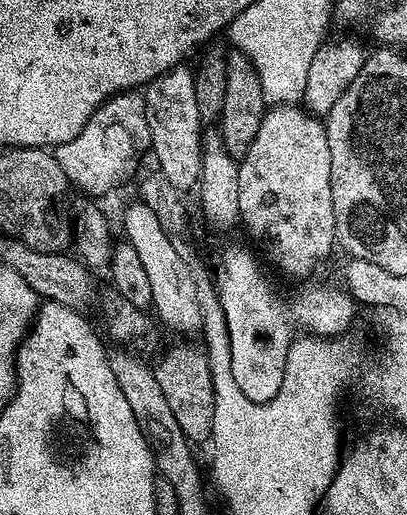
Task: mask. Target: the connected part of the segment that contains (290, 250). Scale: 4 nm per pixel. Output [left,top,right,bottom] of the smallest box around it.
[239,105,336,280]

